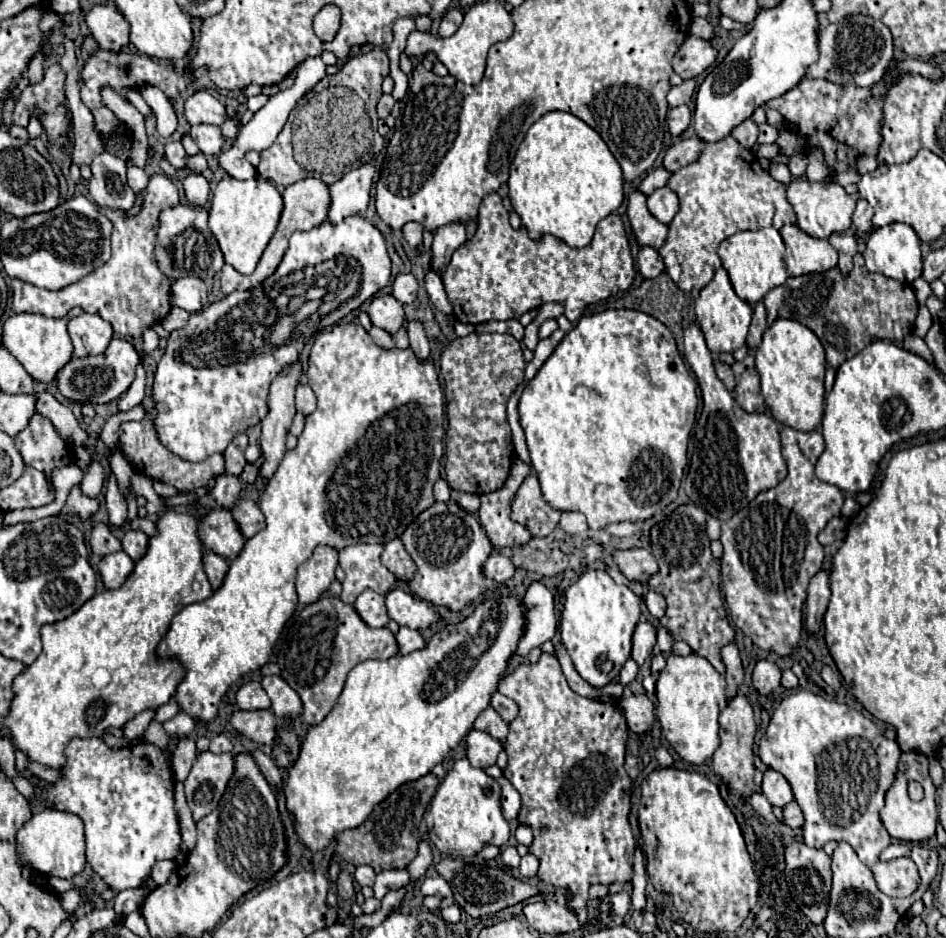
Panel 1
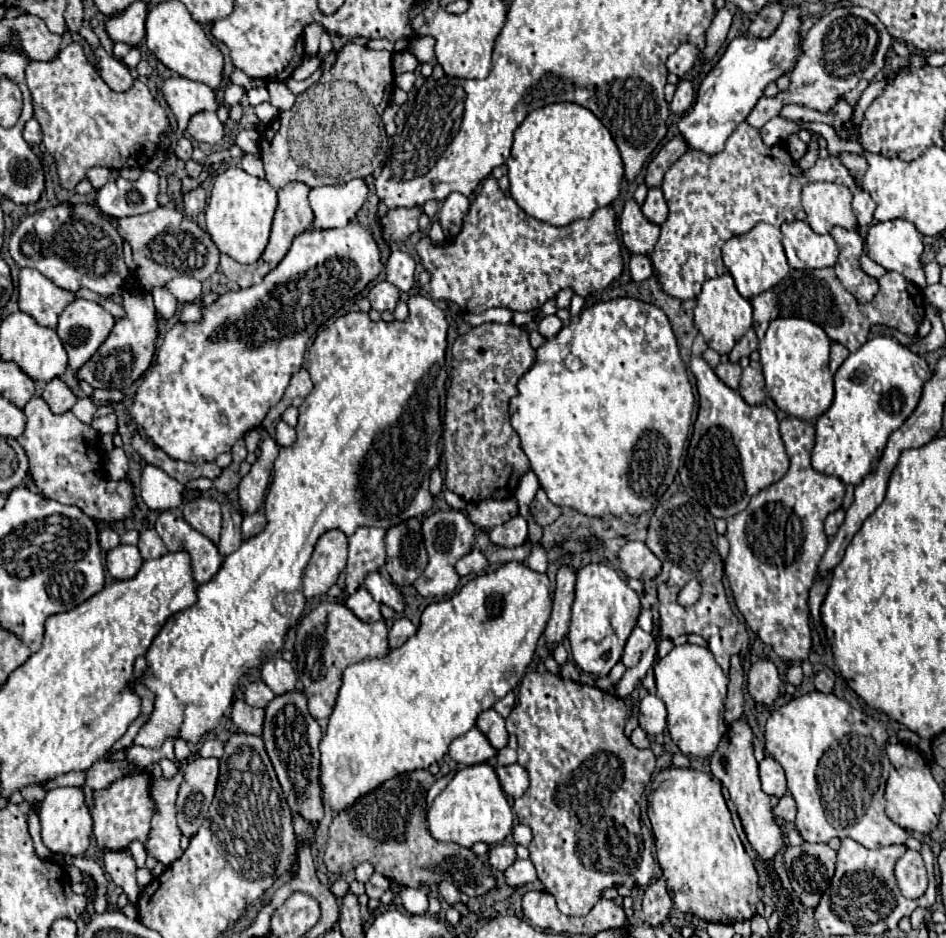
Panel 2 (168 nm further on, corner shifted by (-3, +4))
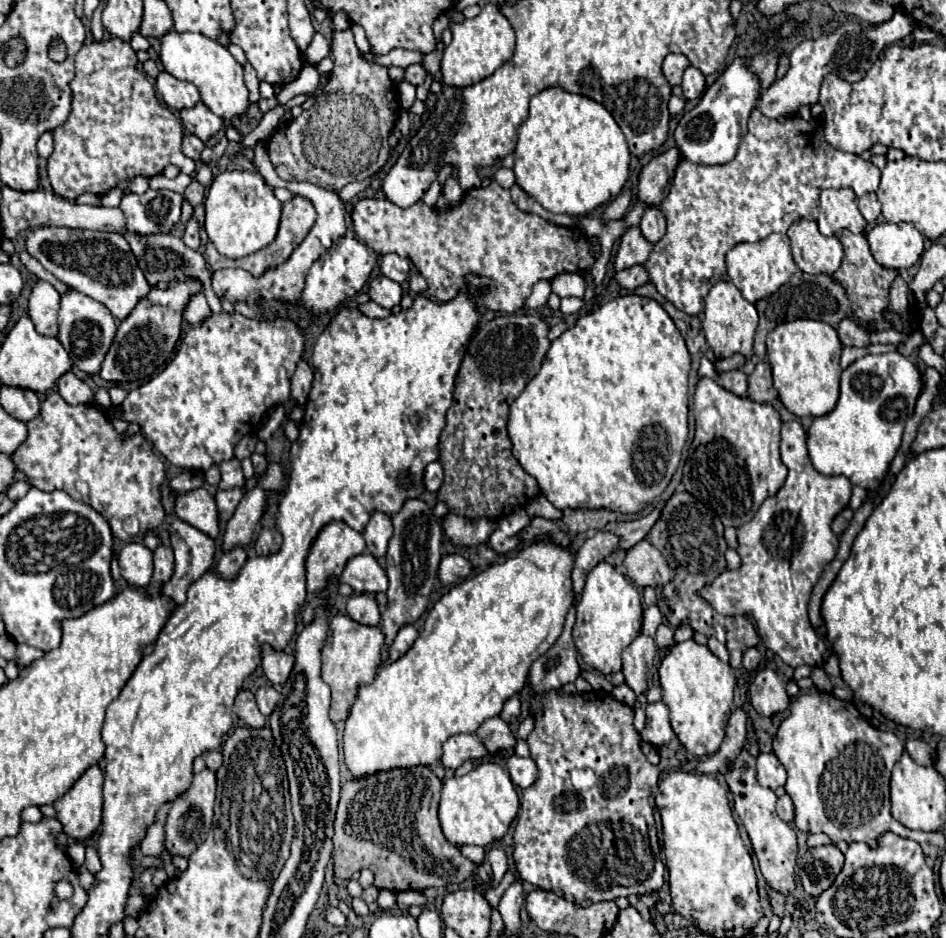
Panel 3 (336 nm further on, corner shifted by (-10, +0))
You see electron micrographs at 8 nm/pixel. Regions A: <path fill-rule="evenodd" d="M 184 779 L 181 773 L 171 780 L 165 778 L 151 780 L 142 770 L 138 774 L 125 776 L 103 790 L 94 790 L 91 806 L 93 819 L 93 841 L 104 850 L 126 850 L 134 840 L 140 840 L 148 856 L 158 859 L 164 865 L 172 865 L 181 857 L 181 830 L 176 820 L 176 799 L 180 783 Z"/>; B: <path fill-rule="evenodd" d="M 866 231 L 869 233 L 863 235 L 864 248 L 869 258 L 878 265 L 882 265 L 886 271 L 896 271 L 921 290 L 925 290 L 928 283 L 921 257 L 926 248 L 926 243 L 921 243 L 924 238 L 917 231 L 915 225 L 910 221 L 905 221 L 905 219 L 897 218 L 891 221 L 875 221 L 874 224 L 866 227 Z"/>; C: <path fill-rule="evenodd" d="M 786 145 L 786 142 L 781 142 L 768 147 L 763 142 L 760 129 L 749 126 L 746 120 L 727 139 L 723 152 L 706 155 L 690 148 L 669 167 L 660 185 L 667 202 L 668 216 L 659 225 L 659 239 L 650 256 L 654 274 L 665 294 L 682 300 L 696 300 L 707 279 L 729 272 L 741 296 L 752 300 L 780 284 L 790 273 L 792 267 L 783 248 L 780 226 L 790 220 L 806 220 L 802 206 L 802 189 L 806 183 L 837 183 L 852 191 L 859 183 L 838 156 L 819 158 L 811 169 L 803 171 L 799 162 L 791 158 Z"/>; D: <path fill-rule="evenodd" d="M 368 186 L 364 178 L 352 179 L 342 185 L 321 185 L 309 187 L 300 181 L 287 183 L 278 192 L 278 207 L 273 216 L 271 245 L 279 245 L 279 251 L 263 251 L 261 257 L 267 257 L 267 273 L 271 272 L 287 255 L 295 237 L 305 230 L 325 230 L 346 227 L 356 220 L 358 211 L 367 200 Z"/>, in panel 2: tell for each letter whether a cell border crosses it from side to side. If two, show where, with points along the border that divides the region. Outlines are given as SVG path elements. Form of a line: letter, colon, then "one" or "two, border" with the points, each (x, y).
A: two, border (152, 780), (150, 783), (150, 798), (154, 808), (150, 819), (148, 836), (144, 843)
B: one
C: two, border (779, 228), (762, 221), (747, 232), (732, 236), (721, 247), (722, 263), (726, 271)
D: two, border (310, 188), (307, 196), (313, 215), (310, 229)

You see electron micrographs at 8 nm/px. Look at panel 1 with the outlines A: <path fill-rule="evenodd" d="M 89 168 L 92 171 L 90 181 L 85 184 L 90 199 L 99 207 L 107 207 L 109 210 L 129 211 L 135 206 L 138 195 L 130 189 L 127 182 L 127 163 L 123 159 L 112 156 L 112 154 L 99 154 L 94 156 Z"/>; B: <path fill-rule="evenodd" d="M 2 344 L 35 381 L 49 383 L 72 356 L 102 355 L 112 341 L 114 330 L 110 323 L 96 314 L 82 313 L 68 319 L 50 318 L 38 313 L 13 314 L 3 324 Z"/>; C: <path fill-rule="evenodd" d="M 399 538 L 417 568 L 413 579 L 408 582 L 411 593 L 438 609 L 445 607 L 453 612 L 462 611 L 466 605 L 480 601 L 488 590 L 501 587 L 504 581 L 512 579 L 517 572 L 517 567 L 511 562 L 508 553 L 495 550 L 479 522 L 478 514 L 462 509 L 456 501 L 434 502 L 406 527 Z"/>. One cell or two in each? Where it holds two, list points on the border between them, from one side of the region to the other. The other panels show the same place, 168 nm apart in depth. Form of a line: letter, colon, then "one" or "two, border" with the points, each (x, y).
A: one
B: two, border (69, 319), (66, 329), (73, 346), (73, 355)
C: two, border (496, 551), (485, 561), (484, 571), (488, 577), (494, 578), (501, 583)

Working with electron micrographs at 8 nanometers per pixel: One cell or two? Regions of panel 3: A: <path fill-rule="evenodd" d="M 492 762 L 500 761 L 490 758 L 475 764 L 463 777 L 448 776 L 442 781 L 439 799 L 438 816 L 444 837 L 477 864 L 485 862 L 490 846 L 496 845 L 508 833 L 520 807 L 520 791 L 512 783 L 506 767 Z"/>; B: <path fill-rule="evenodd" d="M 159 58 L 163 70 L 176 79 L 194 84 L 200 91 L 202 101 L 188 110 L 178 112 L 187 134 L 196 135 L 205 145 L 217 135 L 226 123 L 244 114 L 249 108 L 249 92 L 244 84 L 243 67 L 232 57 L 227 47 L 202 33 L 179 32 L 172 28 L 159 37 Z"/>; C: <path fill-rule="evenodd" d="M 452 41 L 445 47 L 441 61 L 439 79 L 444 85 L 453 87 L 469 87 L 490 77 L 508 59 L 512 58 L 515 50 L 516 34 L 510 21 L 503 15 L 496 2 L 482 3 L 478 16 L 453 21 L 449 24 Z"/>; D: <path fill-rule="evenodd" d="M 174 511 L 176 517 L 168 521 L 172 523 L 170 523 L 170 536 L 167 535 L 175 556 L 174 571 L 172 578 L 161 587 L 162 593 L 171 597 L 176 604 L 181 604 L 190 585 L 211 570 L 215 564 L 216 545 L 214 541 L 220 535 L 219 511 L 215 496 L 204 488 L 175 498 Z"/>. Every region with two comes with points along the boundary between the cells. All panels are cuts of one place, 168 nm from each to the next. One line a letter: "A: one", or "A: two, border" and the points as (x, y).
A: two, border (459, 847), (466, 844), (476, 844), (487, 849)
B: two, border (201, 102), (214, 112), (226, 122)
C: one
D: two, border (176, 517), (196, 528), (215, 539)

